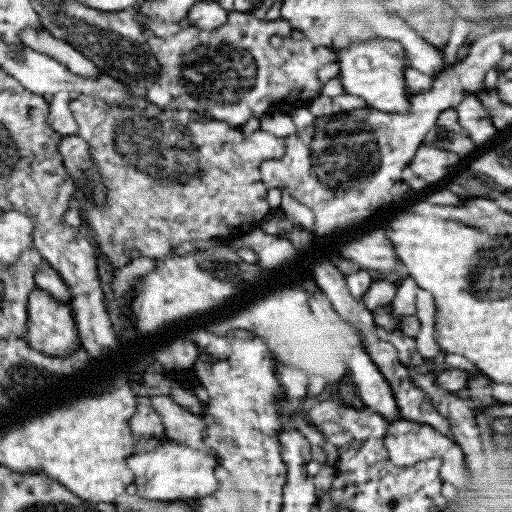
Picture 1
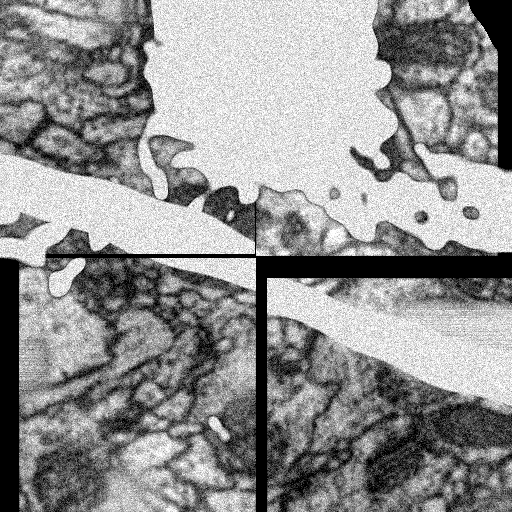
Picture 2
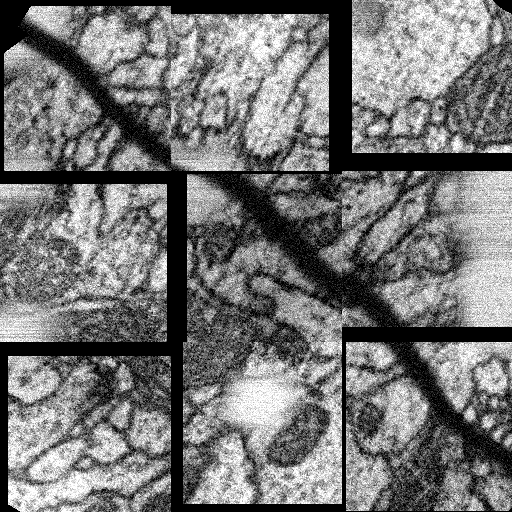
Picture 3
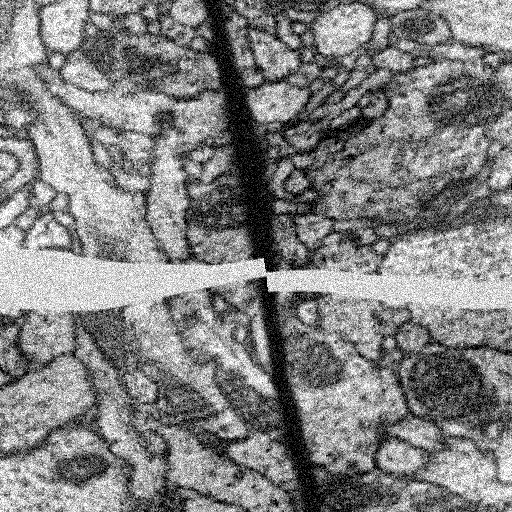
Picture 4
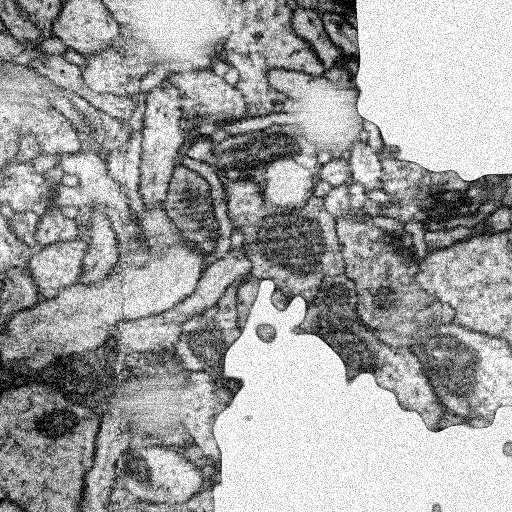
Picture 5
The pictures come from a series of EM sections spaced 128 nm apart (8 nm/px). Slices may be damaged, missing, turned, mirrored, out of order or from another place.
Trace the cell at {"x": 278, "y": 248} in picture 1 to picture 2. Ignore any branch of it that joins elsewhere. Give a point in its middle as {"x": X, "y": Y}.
{"x": 295, "y": 336}

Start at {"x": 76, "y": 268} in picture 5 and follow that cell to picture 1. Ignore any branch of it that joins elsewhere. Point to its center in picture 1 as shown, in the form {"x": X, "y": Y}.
{"x": 53, "y": 328}

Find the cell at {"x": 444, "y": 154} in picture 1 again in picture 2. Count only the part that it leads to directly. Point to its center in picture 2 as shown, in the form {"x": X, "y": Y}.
{"x": 202, "y": 467}

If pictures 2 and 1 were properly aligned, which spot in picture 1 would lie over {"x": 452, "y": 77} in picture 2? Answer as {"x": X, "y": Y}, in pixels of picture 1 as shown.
{"x": 23, "y": 347}

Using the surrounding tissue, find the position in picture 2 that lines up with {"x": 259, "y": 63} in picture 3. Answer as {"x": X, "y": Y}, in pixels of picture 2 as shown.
{"x": 102, "y": 401}

